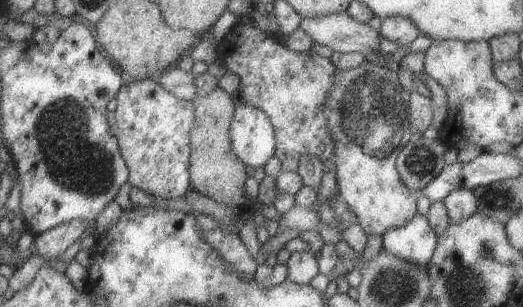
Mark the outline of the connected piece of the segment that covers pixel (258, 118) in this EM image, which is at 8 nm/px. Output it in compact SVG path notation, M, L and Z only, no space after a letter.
M239 103L230 121L230 145L245 165L263 167L273 155L273 123L262 109Z

